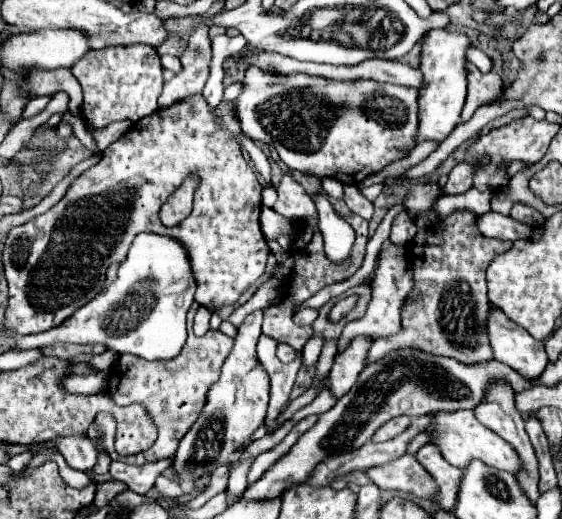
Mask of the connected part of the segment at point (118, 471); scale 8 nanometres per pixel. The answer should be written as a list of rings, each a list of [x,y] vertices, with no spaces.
[[[175,455],[167,457],[167,459],[161,459],[157,463],[151,463],[151,465],[127,465],[127,463],[121,463],[121,461],[113,461],[111,467],[109,467],[109,473],[117,479],[117,481],[123,481],[131,491],[143,495],[147,493],[155,479],[159,477],[159,473],[165,469],[165,467],[171,467]]]

